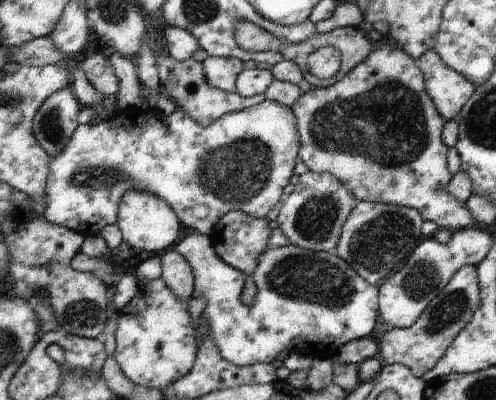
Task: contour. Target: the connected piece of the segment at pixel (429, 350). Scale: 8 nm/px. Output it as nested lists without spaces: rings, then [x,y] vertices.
[[[464,265],[452,275],[452,279],[440,294],[432,299],[416,323],[408,328],[394,328],[392,331],[386,331],[378,339],[380,362],[383,365],[404,365],[416,378],[423,378],[444,357],[444,353],[453,344],[456,335],[466,327],[466,323],[472,319],[478,307],[480,307],[480,297],[477,267]]]

